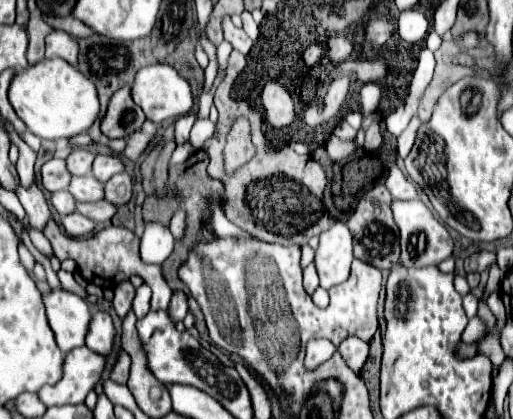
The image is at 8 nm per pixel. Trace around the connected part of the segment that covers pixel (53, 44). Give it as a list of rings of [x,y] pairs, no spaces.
[[[52,30],[48,34],[48,42],[46,42],[46,58],[64,58],[68,60],[72,66],[78,66],[78,52],[80,52],[80,46],[78,46],[78,40],[64,32],[64,30]]]

